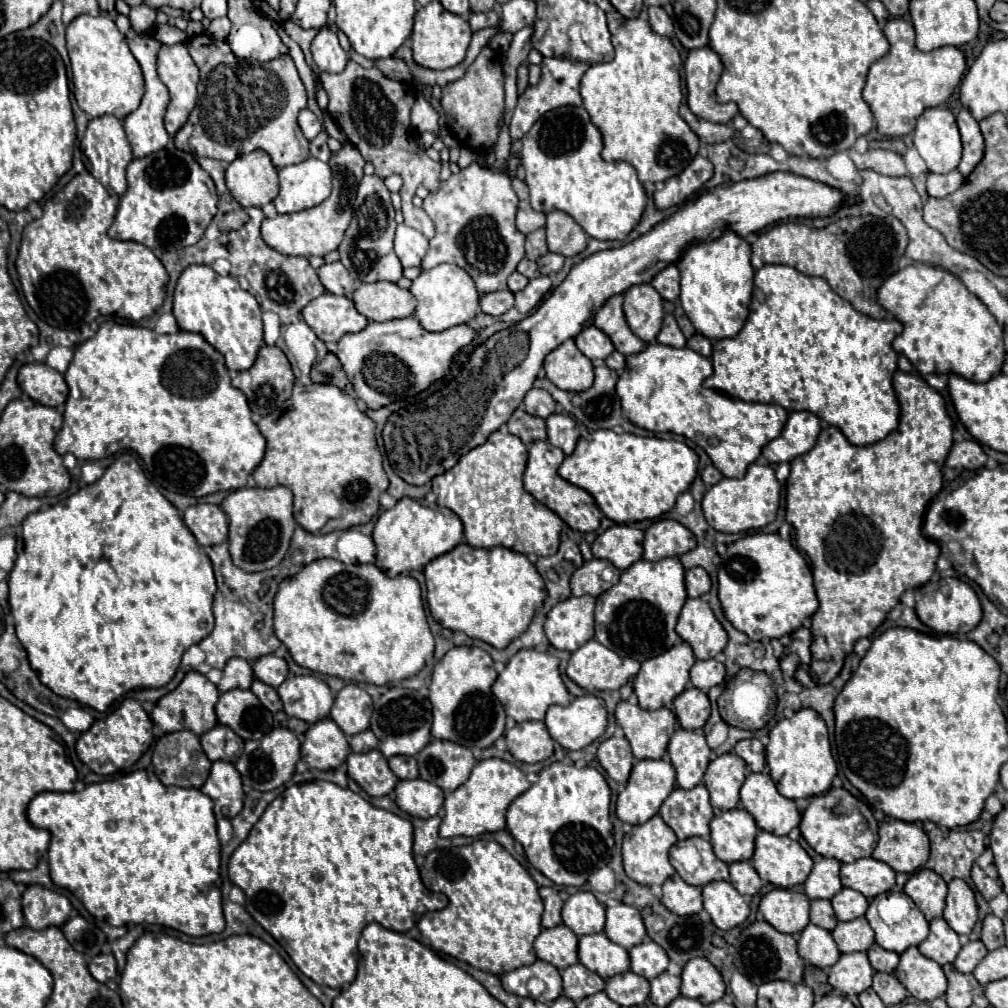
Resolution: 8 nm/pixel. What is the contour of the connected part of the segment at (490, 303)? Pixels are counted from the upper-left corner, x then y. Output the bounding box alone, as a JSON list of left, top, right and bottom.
[481,290,513,316]

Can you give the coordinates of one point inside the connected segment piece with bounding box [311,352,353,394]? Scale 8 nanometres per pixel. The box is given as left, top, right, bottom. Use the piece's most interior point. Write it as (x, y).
(329, 371)

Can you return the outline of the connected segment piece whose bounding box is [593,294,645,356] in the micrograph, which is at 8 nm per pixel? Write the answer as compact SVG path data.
M621 294L609 298L605 302L605 306L595 312L593 324L599 330L603 330L613 340L613 346L625 356L637 354L645 348L645 342L639 340L631 332L631 328L627 326L627 320L625 320L625 314L623 314L623 296Z

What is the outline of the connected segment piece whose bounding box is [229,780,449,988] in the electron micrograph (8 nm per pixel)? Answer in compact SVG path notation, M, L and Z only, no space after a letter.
M305 782L305 784L295 784L291 788L287 788L281 796L277 796L267 810L263 812L263 816L259 818L259 822L253 826L251 834L247 836L247 840L233 852L231 860L229 860L229 878L233 884L237 884L243 892L245 892L245 910L285 948L285 952L291 956L293 964L307 976L311 978L315 984L319 986L329 986L329 988L343 988L345 984L355 980L355 972L357 972L357 940L361 936L361 930L371 924L373 920L379 922L381 926L393 930L393 932L407 932L411 930L419 918L429 912L429 910L443 910L449 900L447 896L439 894L439 892L431 892L423 886L421 876L419 876L419 868L413 860L413 824L389 810L381 810L375 808L373 804L369 804L367 800L363 800L359 794L351 792L349 788L341 788L333 782Z

